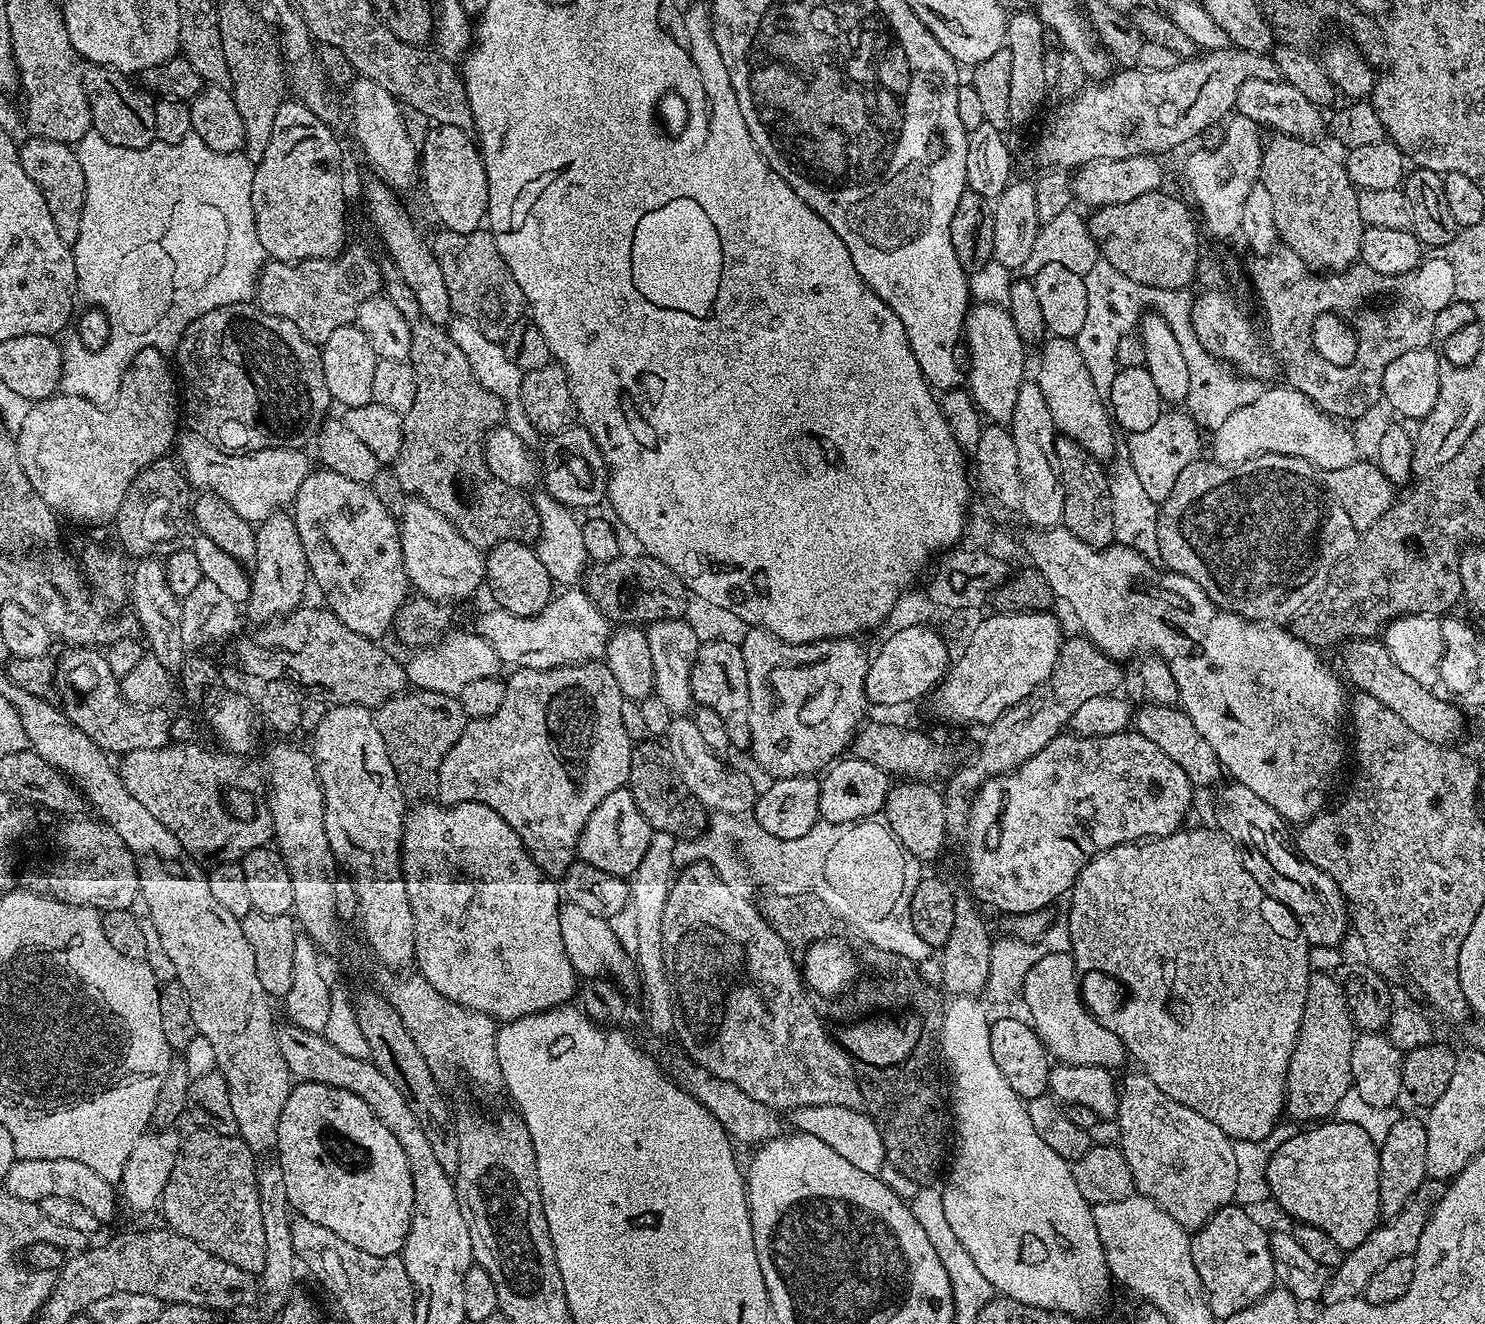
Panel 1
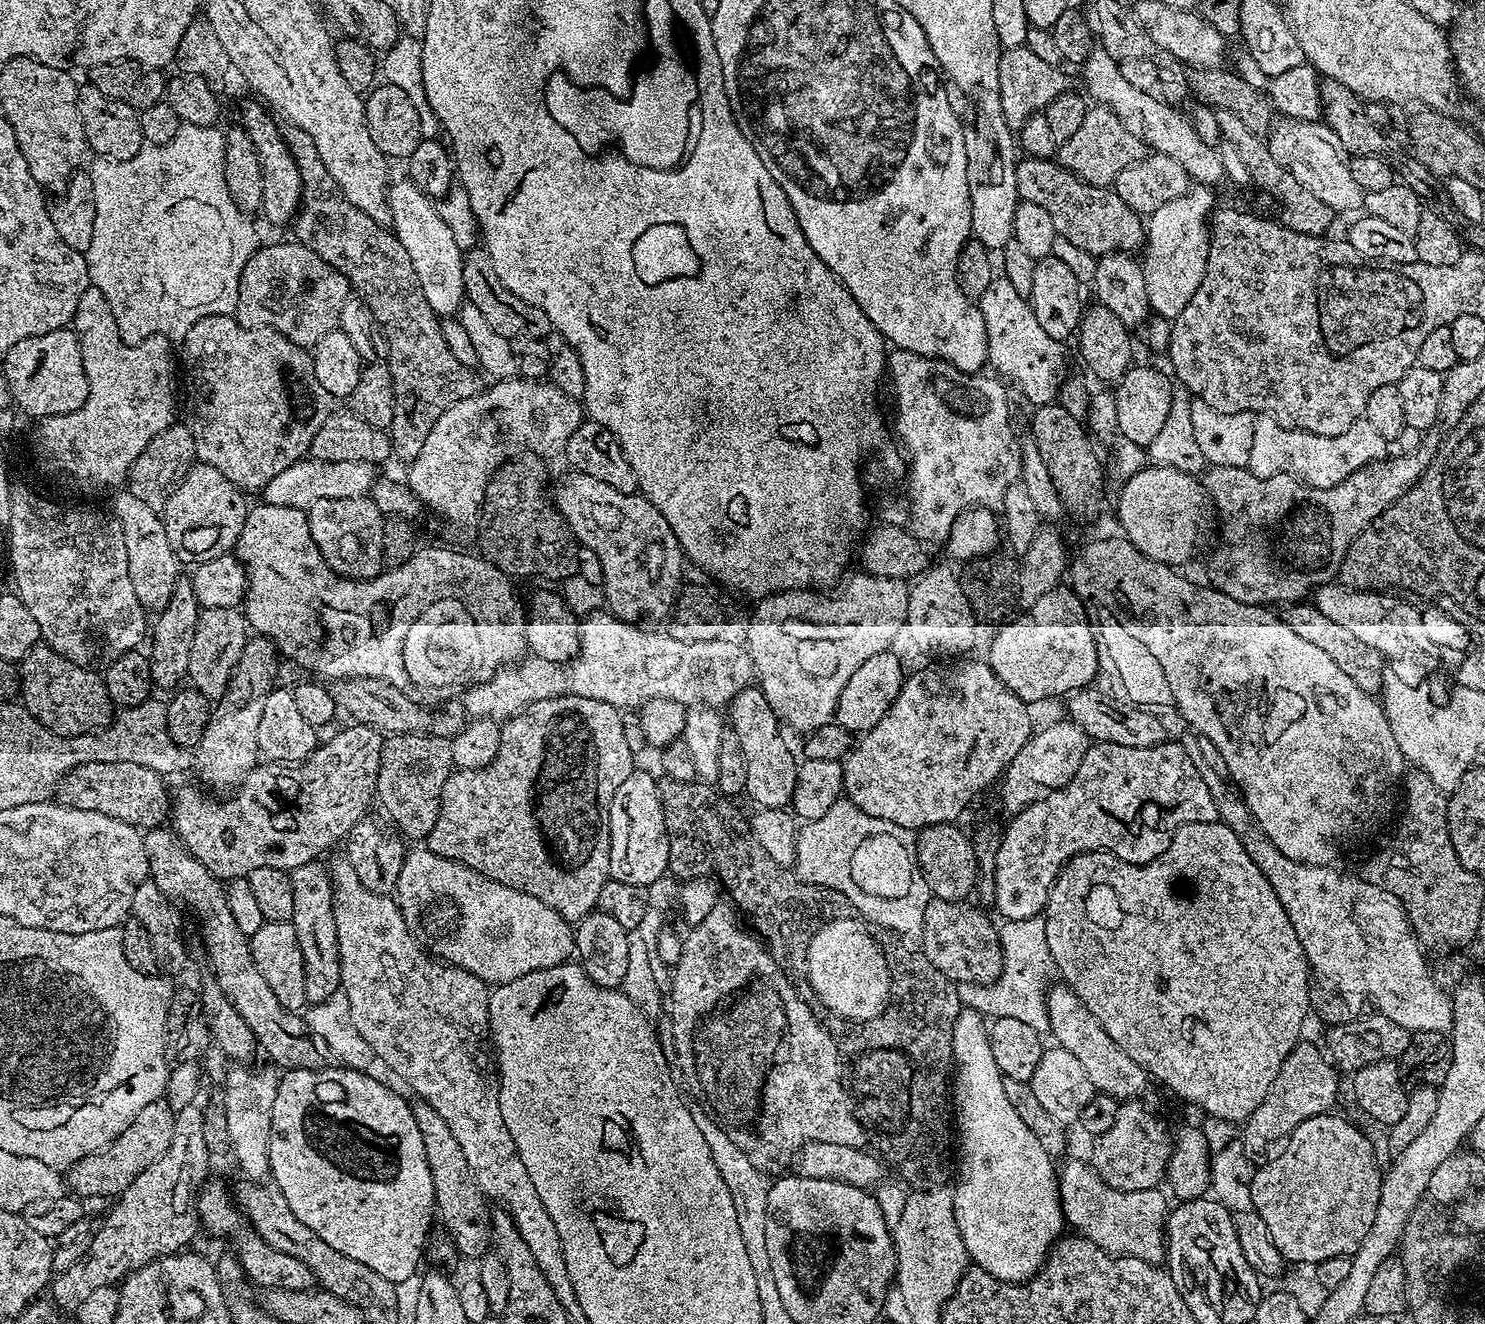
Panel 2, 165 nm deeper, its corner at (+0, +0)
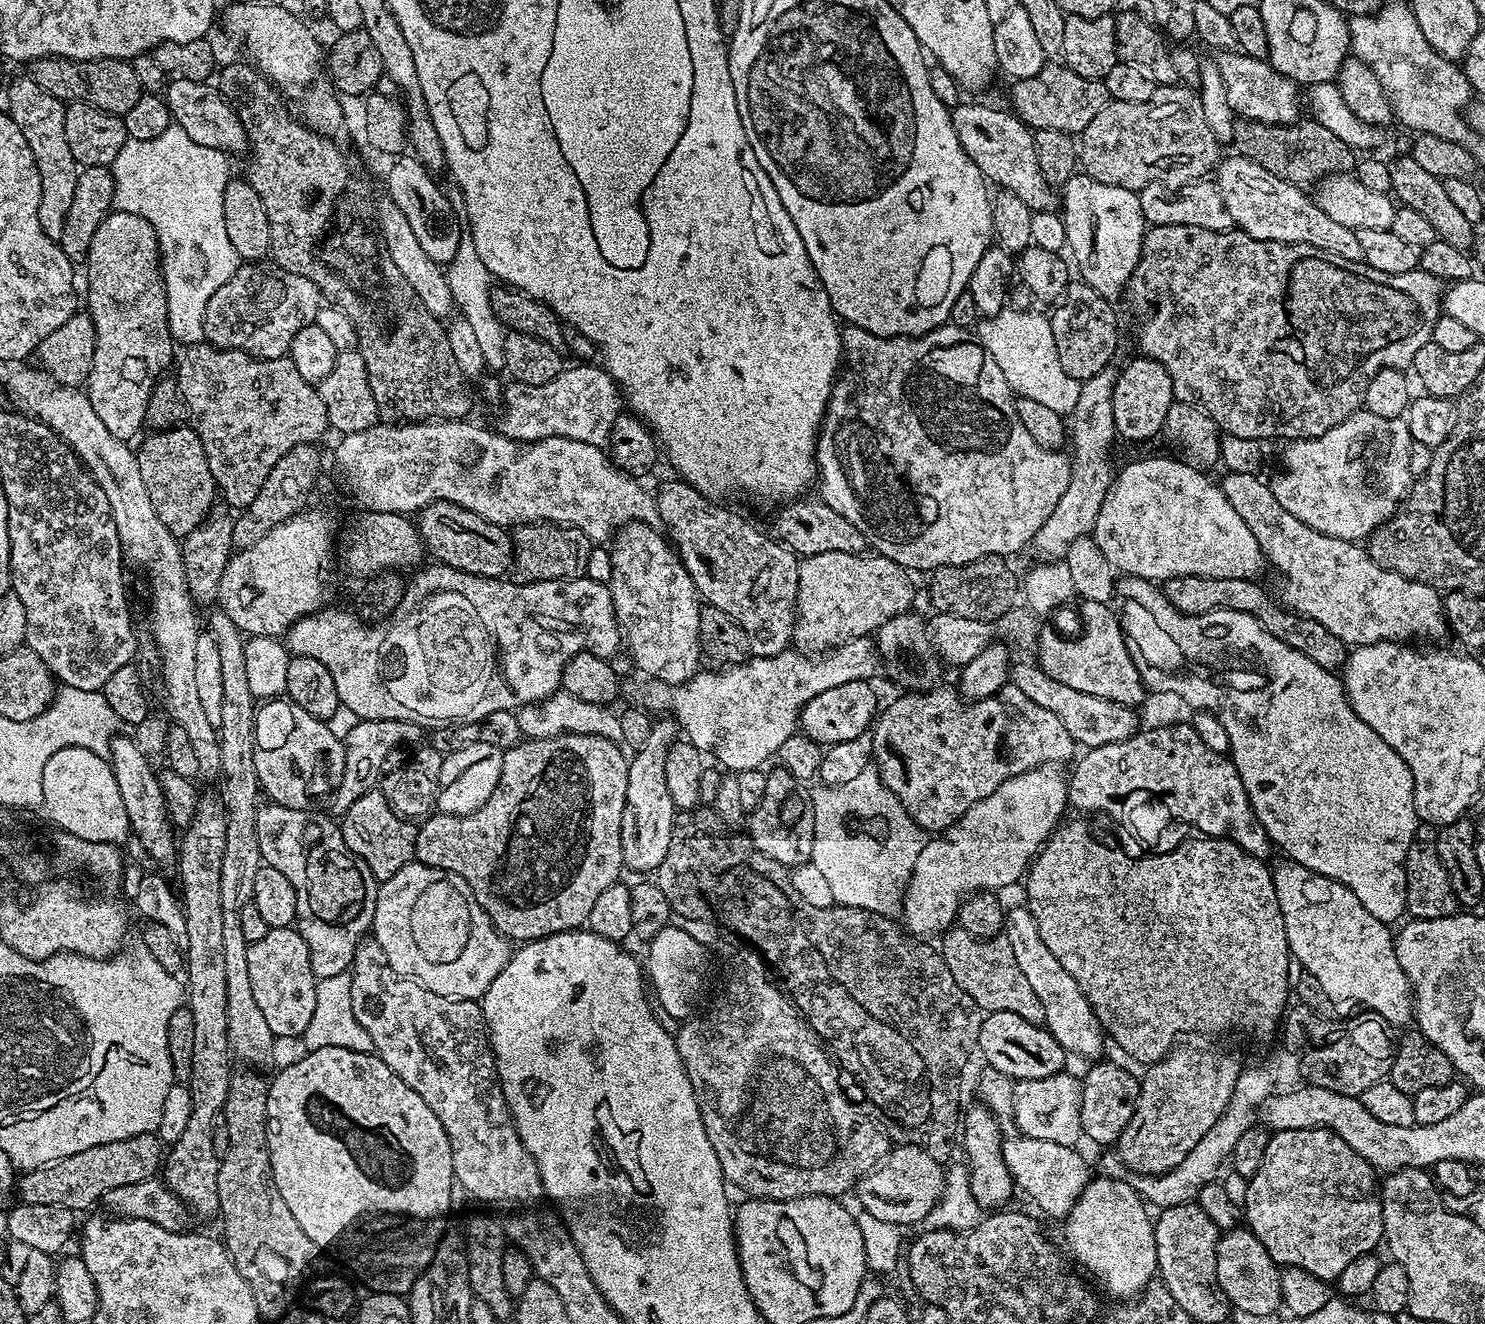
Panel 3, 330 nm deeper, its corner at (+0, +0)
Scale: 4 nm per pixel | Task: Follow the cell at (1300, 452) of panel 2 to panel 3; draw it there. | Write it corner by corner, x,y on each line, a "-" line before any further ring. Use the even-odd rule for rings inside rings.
1365,410
1355,412
1350,418
1346,418
1338,426
1334,426
1330,430
1326,430
1326,434
1315,436
1314,438
1306,438
1305,440
1294,440
1283,445
1284,447
1284,472
1277,474
1273,480
1270,480
1270,487
1274,498
1278,498
1278,506
1282,506
1282,510
1290,510
1290,514
1294,514
1294,518
1298,518
1298,522
1302,522
1306,526
1310,526
1314,530
1318,530
1327,536
1333,536
1339,540
1350,540
1353,542
1367,541
1368,537
1382,527
1386,521
1392,519
1401,507
1402,501
1407,497
1413,483
1414,477
1411,472
1410,454
1413,444
1412,435
1408,429
1407,419
1401,417
1380,418
1377,414
1372,414

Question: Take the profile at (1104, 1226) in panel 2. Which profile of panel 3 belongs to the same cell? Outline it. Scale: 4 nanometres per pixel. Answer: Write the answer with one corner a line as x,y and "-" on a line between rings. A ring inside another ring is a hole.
1019,1134
1005,1139
1002,1147
1004,1161
1012,1174
1015,1187
1019,1191
1021,1188
1046,1215
1057,1218
1067,1216
1090,1179
1088,1164
1076,1153
1077,1149
1066,1144
1042,1142
1042,1138

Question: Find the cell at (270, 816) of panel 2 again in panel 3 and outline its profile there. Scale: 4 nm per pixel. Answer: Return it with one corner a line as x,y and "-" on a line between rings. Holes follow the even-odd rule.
358,720
357,724
346,734
344,741
344,773
342,782
336,788
334,801
336,800
337,813
342,814
362,794
373,791
382,779
385,771
384,763
388,755
395,750
399,744
407,740
416,740
420,736
421,725
407,720

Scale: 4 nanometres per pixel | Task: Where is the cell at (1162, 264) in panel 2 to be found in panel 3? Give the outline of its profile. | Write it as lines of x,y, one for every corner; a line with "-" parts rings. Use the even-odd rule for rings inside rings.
1115,367
1103,368
1094,378
1083,381
1080,385
1078,403
1074,406
1070,417
1070,448
1072,473
1070,486
1066,486
1066,494
1058,500
1054,514
1034,534
1030,545
1031,551
1040,555
1044,562
1060,562
1071,543
1080,537
1087,537
1098,522
1098,510
1102,510
1102,502
1106,502
1106,494
1112,485
1114,467
1112,468
1112,443
1117,443
1114,426
1114,386
1116,385

